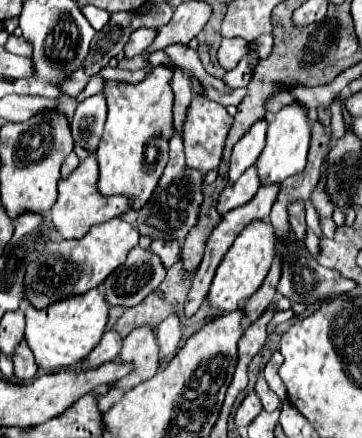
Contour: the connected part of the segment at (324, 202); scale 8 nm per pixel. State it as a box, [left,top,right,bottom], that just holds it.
[311,177,335,219]

